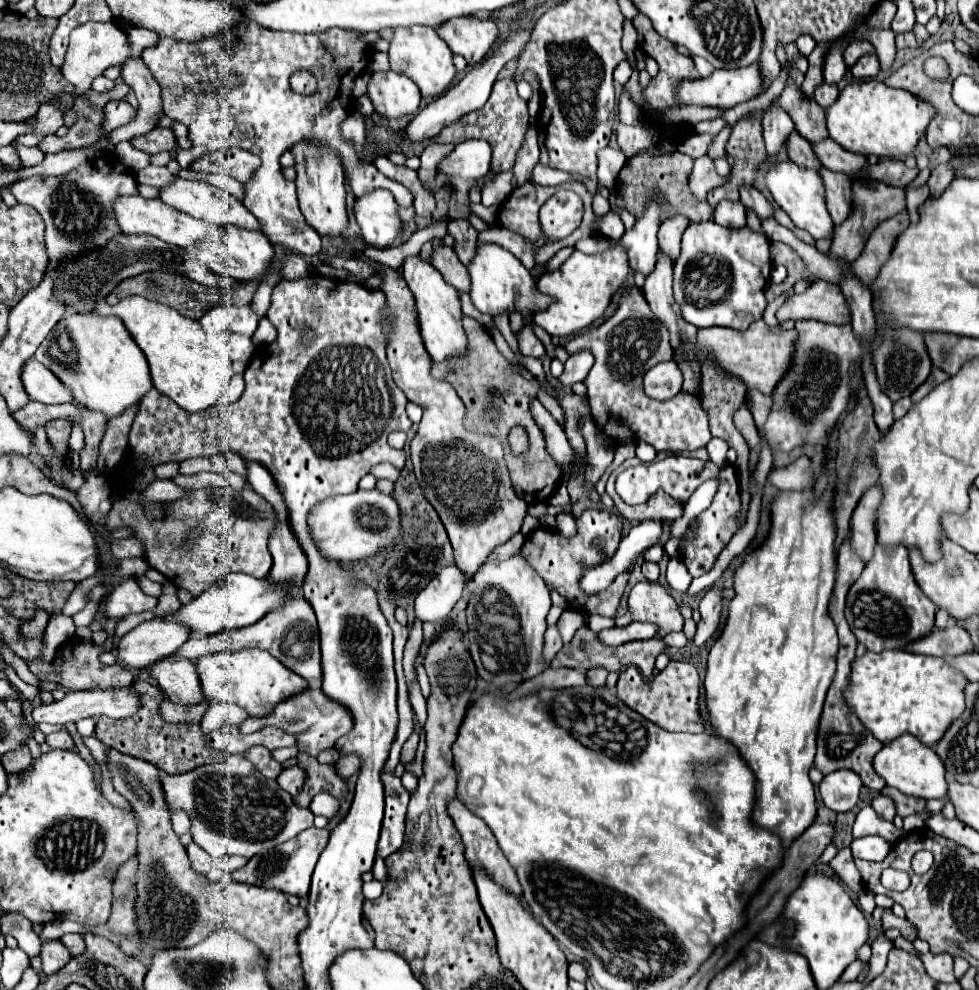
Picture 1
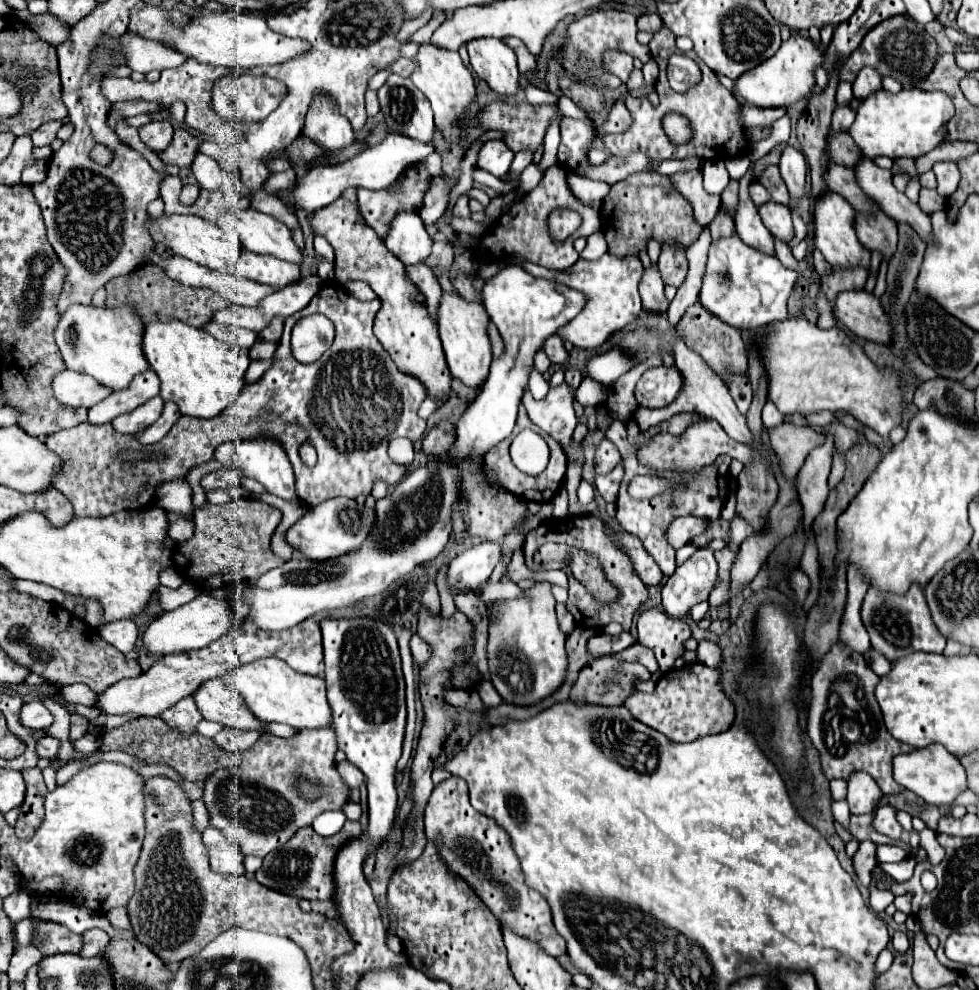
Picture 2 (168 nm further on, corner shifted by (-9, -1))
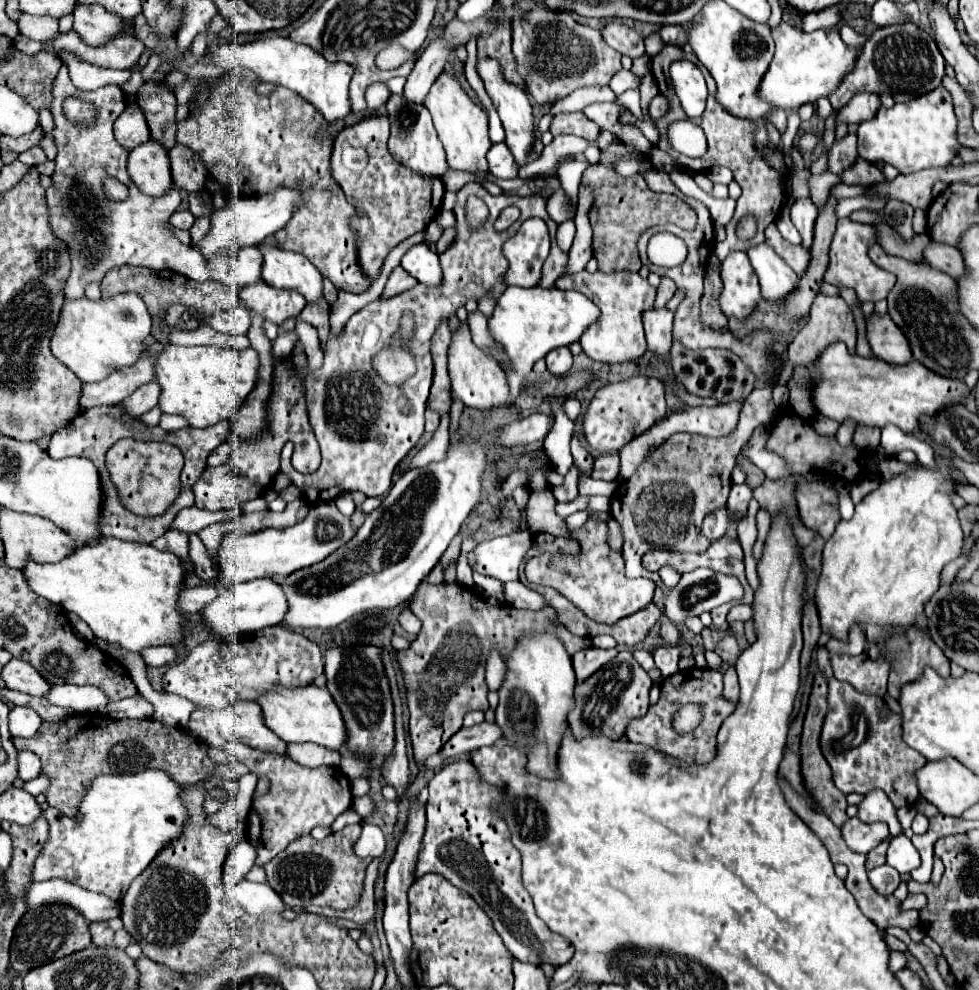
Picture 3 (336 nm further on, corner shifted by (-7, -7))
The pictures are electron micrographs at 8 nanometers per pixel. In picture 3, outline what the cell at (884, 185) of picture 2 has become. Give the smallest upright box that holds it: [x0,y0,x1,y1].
[923,240,963,278]

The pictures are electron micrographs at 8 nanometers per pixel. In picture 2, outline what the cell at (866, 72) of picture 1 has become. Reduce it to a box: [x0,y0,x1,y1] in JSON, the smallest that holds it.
[853,68,881,100]

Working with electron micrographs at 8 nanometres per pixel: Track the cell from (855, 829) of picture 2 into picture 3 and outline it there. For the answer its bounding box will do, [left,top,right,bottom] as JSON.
[801,670,849,828]

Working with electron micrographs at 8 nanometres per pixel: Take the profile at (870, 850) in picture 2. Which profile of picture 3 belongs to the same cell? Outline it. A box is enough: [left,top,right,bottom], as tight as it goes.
[865,840,889,870]

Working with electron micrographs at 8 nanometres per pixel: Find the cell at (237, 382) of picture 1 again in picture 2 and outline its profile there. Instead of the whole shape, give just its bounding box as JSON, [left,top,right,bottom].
[247,358,273,382]

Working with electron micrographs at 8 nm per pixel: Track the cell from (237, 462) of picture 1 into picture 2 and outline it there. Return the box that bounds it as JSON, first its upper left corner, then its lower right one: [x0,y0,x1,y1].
[215,442,235,462]

